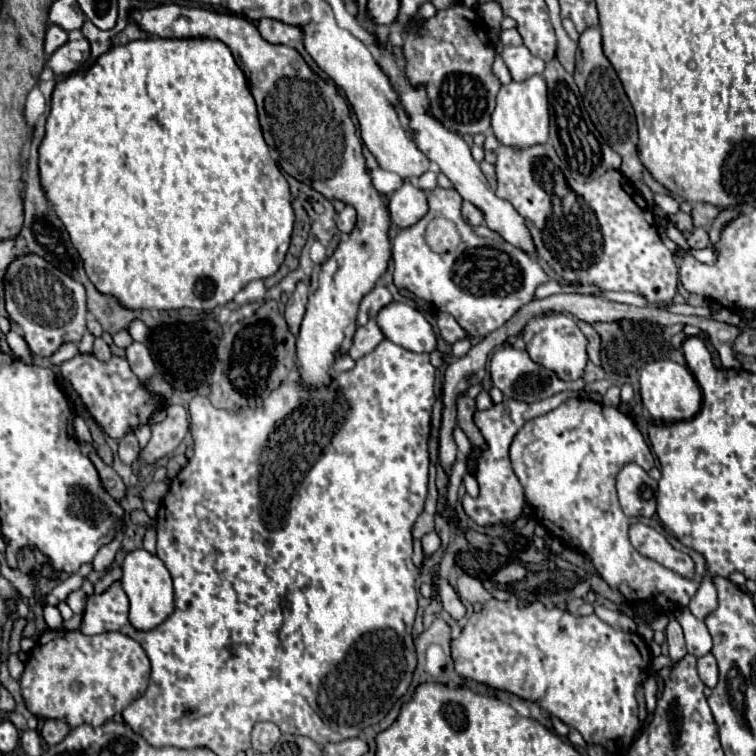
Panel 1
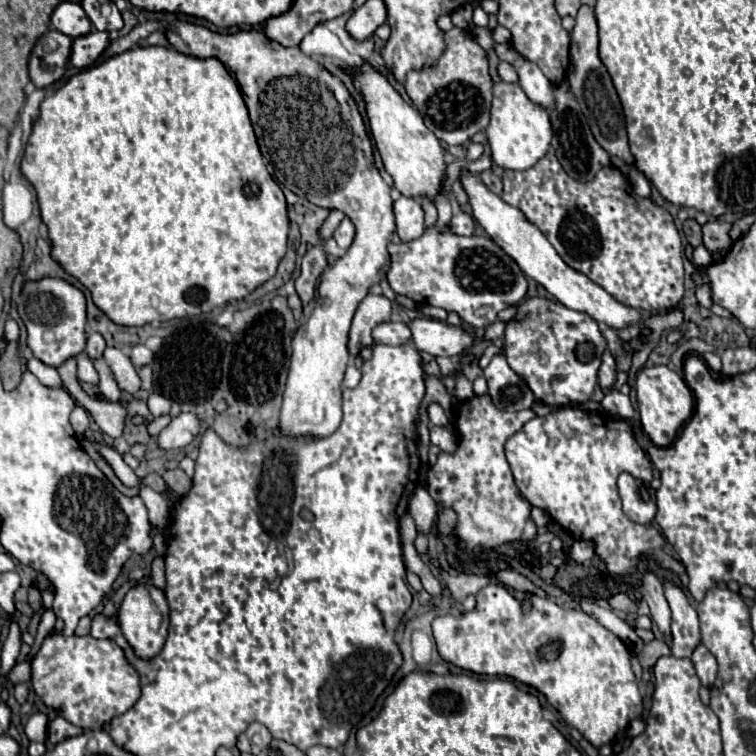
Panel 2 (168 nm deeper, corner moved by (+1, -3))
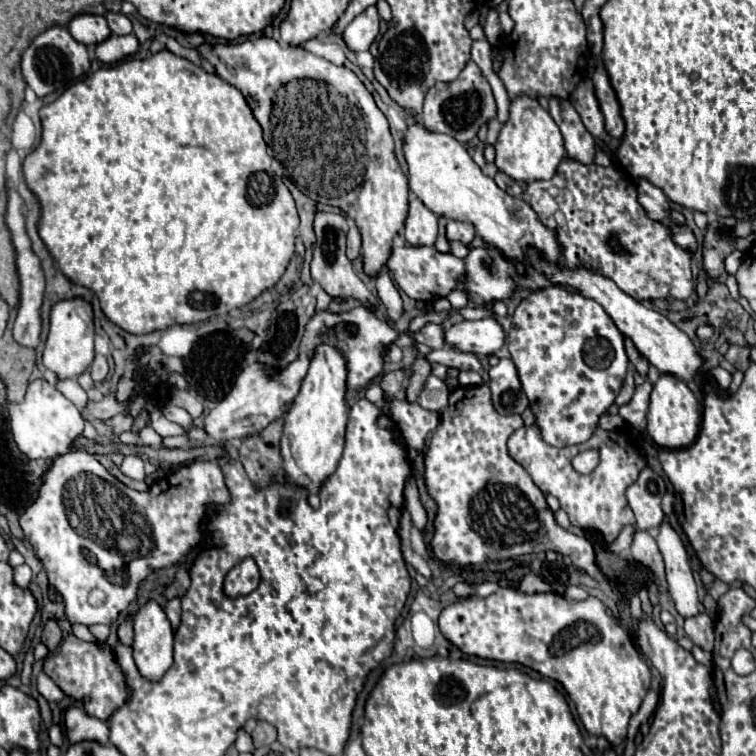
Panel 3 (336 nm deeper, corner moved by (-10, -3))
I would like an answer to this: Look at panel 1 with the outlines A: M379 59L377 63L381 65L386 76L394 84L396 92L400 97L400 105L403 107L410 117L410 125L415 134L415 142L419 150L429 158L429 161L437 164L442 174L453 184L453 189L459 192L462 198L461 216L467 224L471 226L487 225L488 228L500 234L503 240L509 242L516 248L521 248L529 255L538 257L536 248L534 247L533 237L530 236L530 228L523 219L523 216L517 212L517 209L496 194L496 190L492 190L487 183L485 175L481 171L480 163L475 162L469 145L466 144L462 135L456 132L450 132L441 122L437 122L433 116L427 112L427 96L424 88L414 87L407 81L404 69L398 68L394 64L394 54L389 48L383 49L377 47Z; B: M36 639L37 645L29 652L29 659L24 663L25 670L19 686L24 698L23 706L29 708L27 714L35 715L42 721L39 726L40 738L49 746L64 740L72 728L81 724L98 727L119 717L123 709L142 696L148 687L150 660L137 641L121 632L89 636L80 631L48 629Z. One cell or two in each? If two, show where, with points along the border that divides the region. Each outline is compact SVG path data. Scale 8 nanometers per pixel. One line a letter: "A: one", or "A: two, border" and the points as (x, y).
A: two, border (462, 201), (470, 201), (480, 211), (484, 224)
B: two, border (42, 721), (45, 718), (61, 719), (71, 729)

